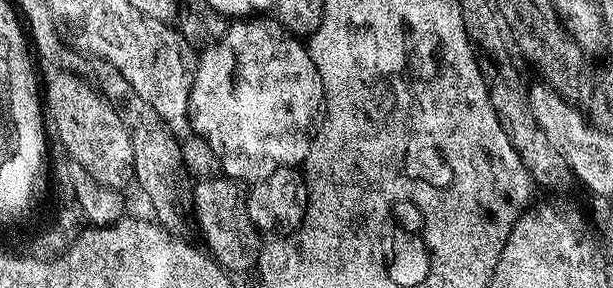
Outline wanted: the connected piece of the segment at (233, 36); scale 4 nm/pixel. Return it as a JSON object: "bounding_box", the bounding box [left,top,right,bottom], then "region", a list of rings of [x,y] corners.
{"bounding_box":[190,17,323,165],"region":[[[250,17],[245,21],[234,21],[227,26],[222,39],[207,46],[201,52],[198,60],[198,71],[195,74],[194,88],[190,97],[190,113],[192,116],[192,127],[203,139],[207,139],[219,152],[239,151],[250,159],[267,159],[270,165],[302,165],[305,155],[309,151],[312,138],[312,128],[320,115],[320,108],[323,106],[322,82],[316,65],[312,65],[312,57],[309,50],[304,46],[301,38],[295,37],[278,22],[274,17]]]}

